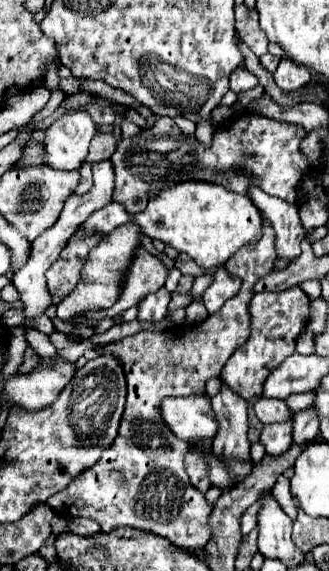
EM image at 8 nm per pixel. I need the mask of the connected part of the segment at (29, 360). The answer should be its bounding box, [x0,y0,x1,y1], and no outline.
[17,346,38,374]

